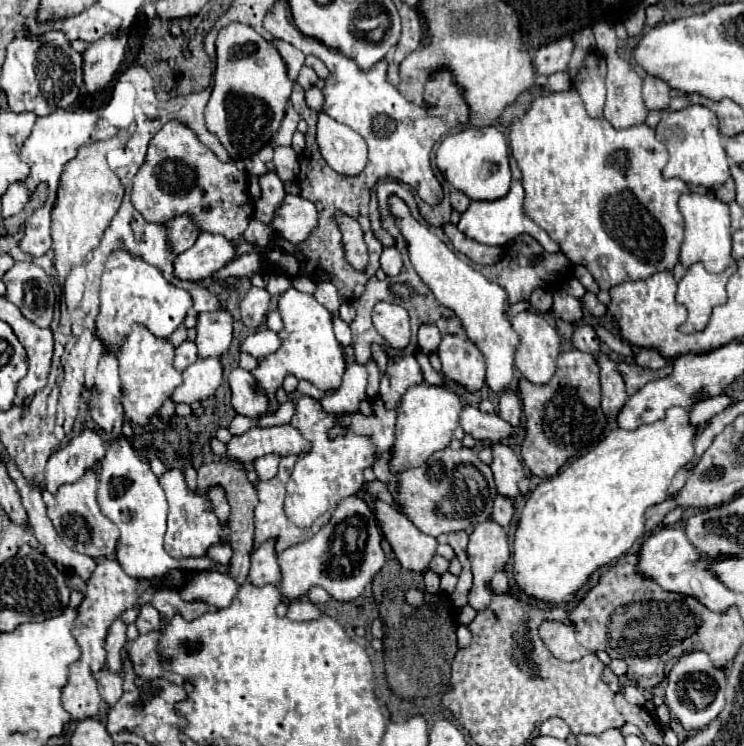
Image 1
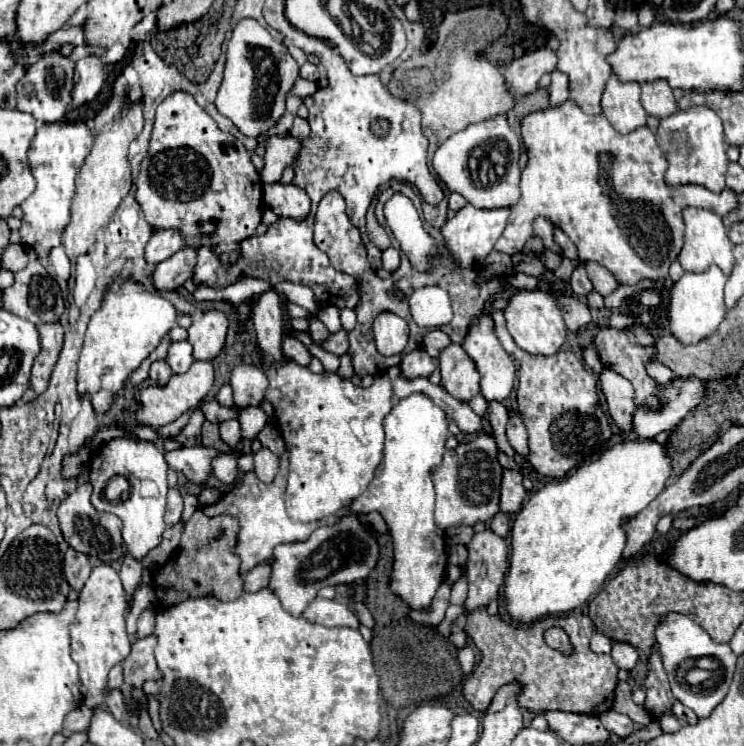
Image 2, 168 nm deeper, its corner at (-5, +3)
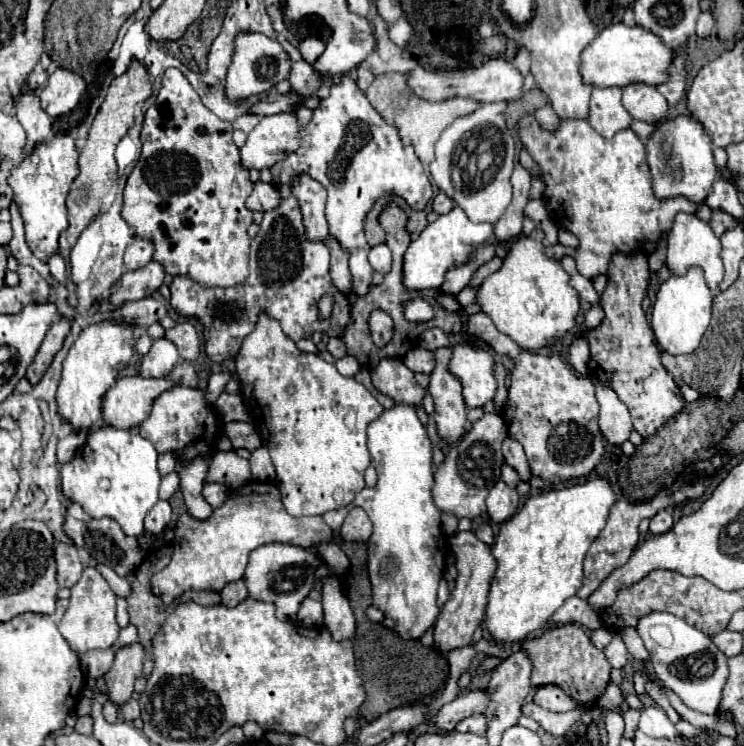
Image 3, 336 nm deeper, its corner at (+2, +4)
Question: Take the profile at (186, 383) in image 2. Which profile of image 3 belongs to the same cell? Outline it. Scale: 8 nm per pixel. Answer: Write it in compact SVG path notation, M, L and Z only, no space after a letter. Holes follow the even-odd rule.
M180 360L176 364L176 368L172 370L172 374L166 376L166 378L162 378L162 380L156 380L156 378L140 378L140 376L118 378L116 384L102 398L102 420L104 420L104 424L116 426L120 430L130 430L130 428L138 426L140 422L144 422L148 418L150 408L152 408L152 402L160 396L160 392L164 392L164 390L168 390L168 388L172 388L176 384L184 384L184 386L196 386L198 384L196 372L190 366L190 362Z

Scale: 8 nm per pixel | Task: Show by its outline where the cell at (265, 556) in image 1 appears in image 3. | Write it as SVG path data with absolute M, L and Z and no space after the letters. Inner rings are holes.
M238 580L238 582L230 582L228 586L224 586L222 588L222 592L220 592L220 598L222 598L222 604L224 606L228 606L228 608L232 608L232 606L238 606L240 602L244 602L244 598L248 596L248 592L246 592L246 586L244 586L244 582L242 580Z

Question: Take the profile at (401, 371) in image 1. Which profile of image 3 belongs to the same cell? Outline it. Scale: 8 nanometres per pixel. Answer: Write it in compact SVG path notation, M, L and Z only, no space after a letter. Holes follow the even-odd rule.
M412 348L402 362L412 370L412 372L422 372L422 374L430 374L436 366L434 360L434 352L432 350L424 350L424 348Z

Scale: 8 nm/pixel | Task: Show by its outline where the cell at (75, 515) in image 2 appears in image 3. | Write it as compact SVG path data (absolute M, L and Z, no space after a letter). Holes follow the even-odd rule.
M78 504L68 506L64 532L74 540L78 548L84 548L96 562L108 564L118 576L128 576L136 566L140 566L140 562L146 556L146 550L138 546L138 538L126 536L118 522L114 522L112 518L90 518Z

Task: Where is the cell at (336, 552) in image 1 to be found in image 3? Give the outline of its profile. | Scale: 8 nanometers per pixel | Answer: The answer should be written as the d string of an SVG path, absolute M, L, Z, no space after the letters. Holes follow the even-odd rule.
M266 544L256 548L244 572L244 582L248 586L248 596L260 602L272 602L276 606L276 616L286 622L296 622L300 602L308 596L314 586L314 570L322 560L312 552L312 548L286 546L286 544Z

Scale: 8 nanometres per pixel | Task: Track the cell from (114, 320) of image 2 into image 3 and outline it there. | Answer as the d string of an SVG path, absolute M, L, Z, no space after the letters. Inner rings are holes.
M102 322L84 328L68 350L62 378L56 392L58 414L74 432L88 432L102 418L102 396L114 386L118 372L130 362L134 354L134 330L124 322Z

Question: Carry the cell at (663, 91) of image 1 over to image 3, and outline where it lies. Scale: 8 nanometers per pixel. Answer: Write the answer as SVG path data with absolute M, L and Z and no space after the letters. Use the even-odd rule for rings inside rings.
M630 84L622 88L622 104L636 120L658 124L668 112L666 98L648 84Z

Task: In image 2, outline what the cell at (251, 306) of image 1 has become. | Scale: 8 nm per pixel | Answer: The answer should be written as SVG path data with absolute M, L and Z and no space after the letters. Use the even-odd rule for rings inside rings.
M273 289L265 291L255 301L251 319L259 347L265 351L261 367L269 375L267 401L275 407L275 425L289 449L287 513L299 523L309 523L339 513L345 503L357 499L371 483L383 459L383 419L393 409L393 387L385 373L377 375L375 383L365 389L339 379L335 373L315 375L293 361L285 363L281 355L283 327L279 305L281 297Z

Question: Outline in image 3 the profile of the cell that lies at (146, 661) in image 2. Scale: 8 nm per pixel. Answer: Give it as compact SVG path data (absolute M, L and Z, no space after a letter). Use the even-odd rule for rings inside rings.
M140 644L124 646L116 652L112 668L106 672L104 680L108 686L108 700L116 706L124 706L134 694L134 680L142 674L144 648Z

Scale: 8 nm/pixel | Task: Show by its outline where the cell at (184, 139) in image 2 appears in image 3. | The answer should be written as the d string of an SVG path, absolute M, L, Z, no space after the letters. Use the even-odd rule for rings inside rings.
M168 68L162 78L162 88L156 102L144 114L142 154L128 176L124 188L122 218L134 228L138 238L150 240L156 254L154 262L164 266L170 276L190 276L204 286L236 286L248 276L248 246L246 234L252 224L252 212L246 208L246 198L252 192L248 170L240 166L240 152L232 142L232 124L212 114L178 68Z

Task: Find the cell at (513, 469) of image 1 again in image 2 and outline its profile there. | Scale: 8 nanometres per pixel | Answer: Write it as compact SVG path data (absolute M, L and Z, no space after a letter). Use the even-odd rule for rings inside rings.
M505 469L503 471L503 483L501 483L501 511L505 513L517 513L525 499L525 487L523 487L523 471L521 469Z

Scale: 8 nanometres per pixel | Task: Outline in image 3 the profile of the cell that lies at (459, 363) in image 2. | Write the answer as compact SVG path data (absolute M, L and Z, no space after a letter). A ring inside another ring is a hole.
M452 348L436 350L436 368L430 374L430 394L434 398L434 422L444 442L458 442L464 434L466 404L462 400L462 384L448 372Z

